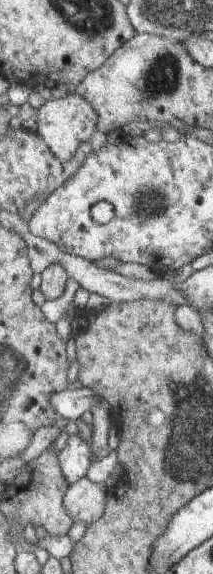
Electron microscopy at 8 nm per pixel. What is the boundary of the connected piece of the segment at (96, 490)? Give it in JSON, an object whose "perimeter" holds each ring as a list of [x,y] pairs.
{"perimeter":[[[87,477],[80,482],[70,484],[64,496],[64,506],[68,516],[74,522],[84,521],[88,525],[100,520],[110,501],[110,491],[112,491],[111,486],[95,483]]]}

